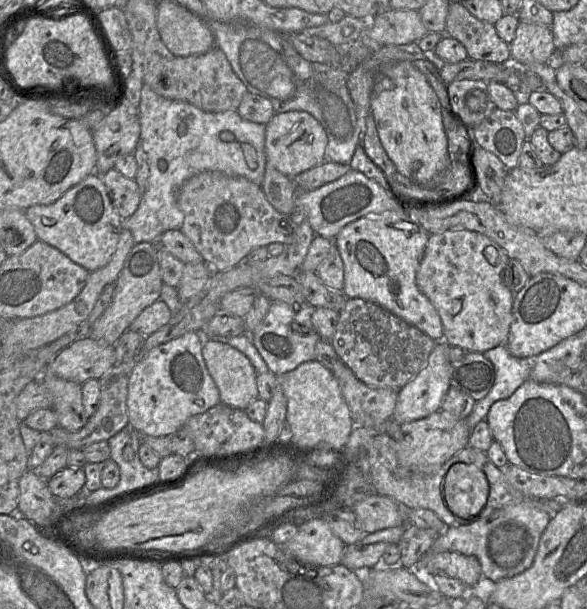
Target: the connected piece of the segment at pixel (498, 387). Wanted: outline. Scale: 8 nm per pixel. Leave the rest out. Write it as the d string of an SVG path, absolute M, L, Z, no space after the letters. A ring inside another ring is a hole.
M505 344L498 345L482 353L495 370L495 381L489 393L477 401L471 414L466 418L470 430L482 420L496 401L508 399L527 379L531 373L531 359L513 356Z

